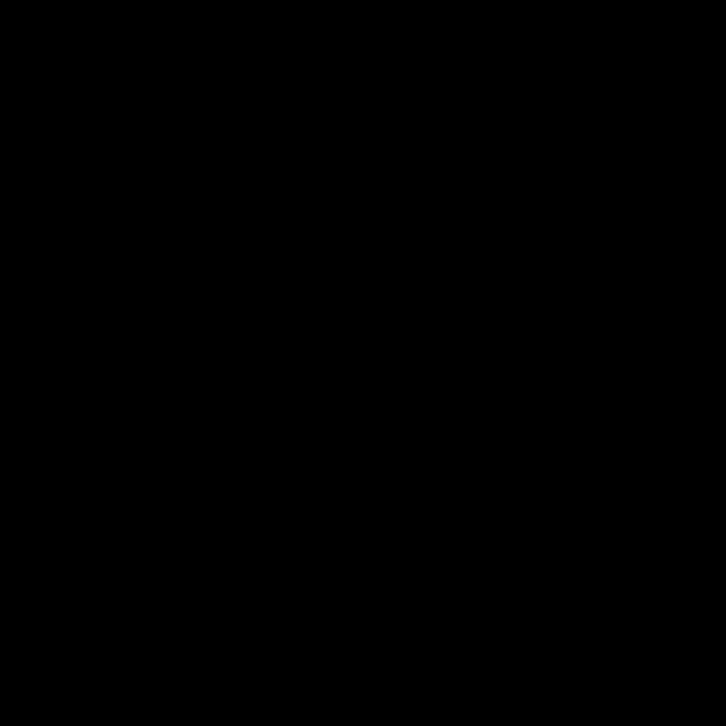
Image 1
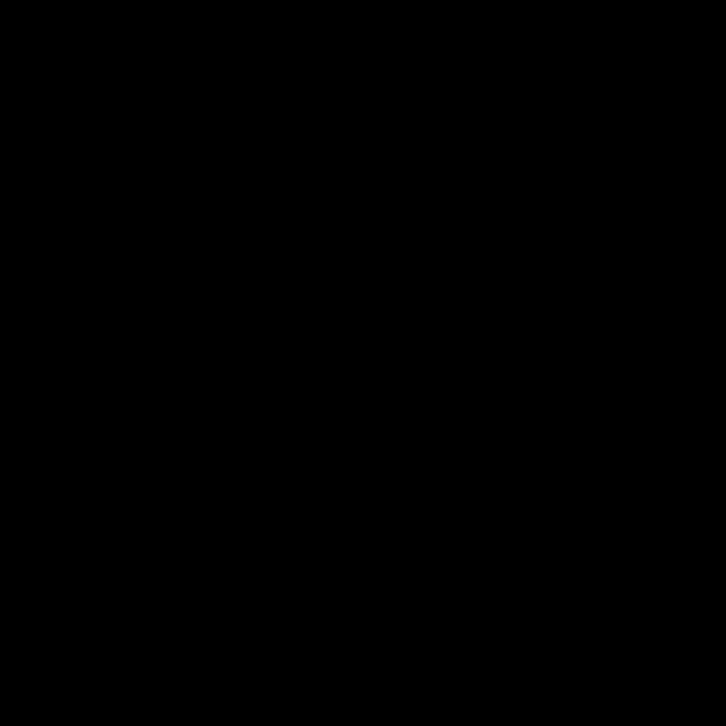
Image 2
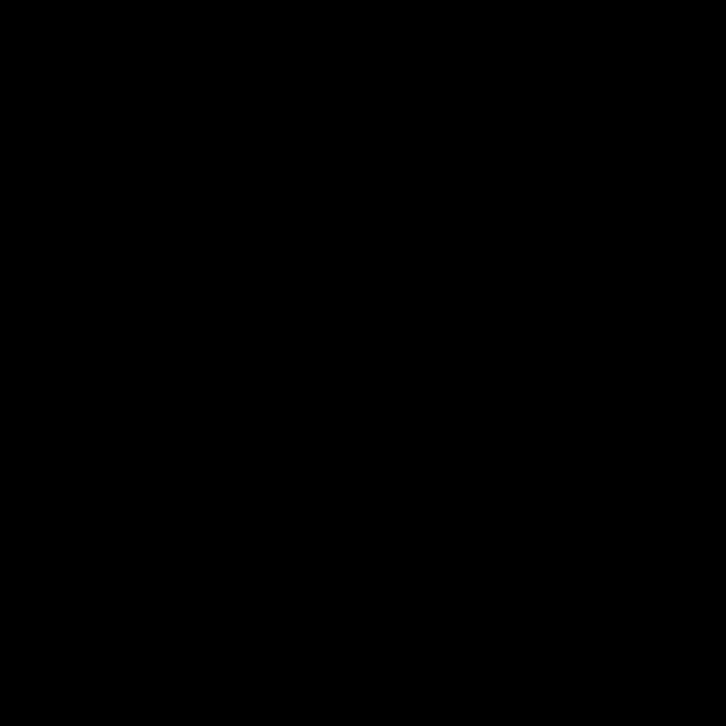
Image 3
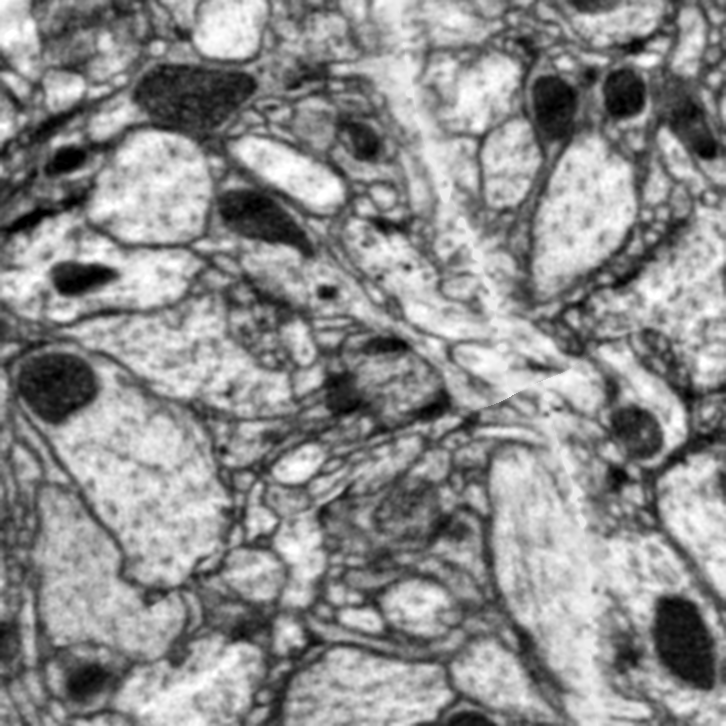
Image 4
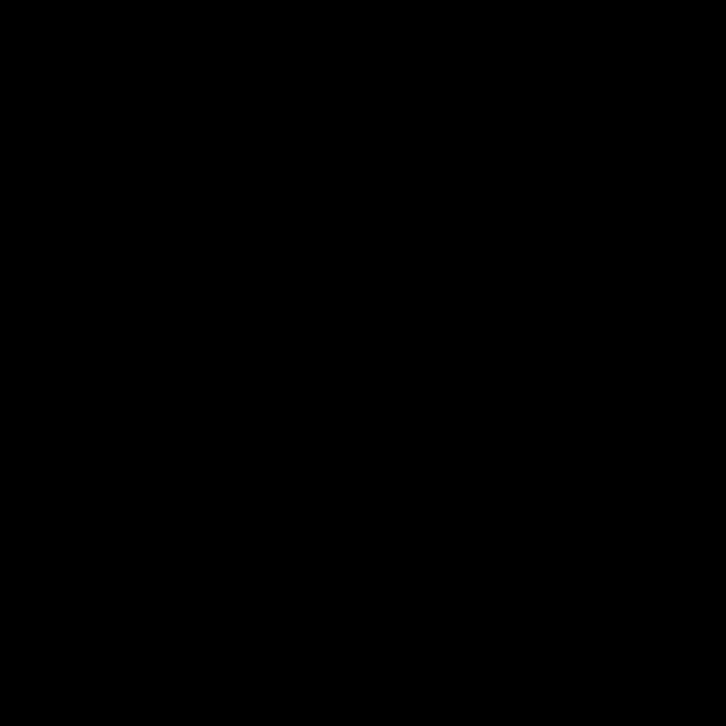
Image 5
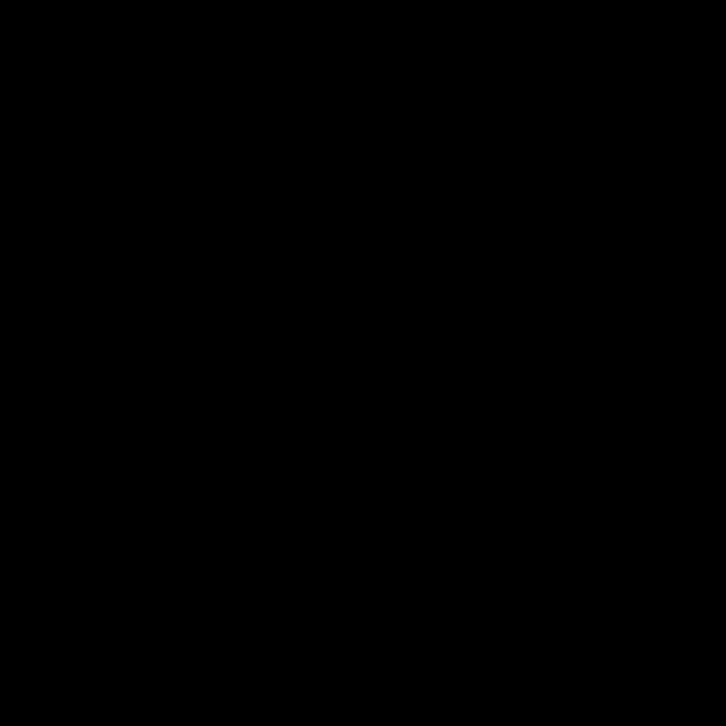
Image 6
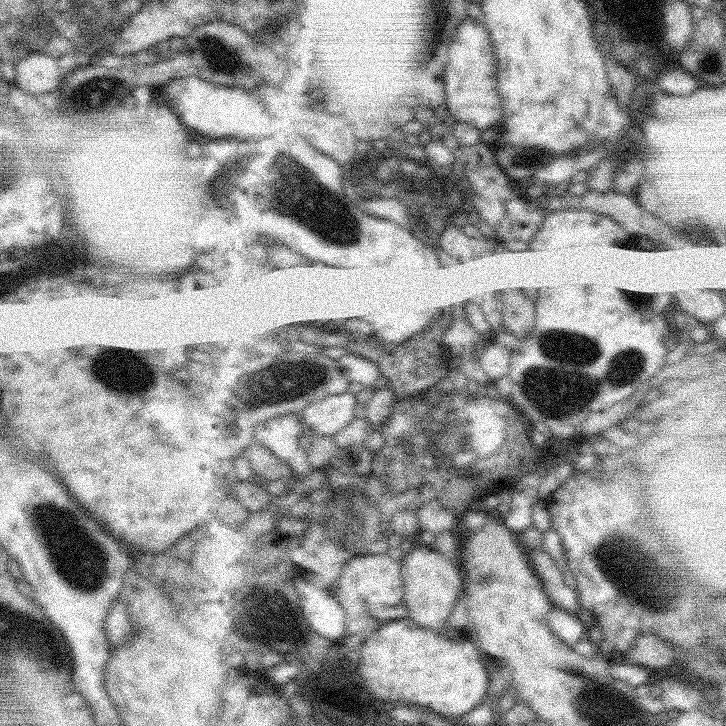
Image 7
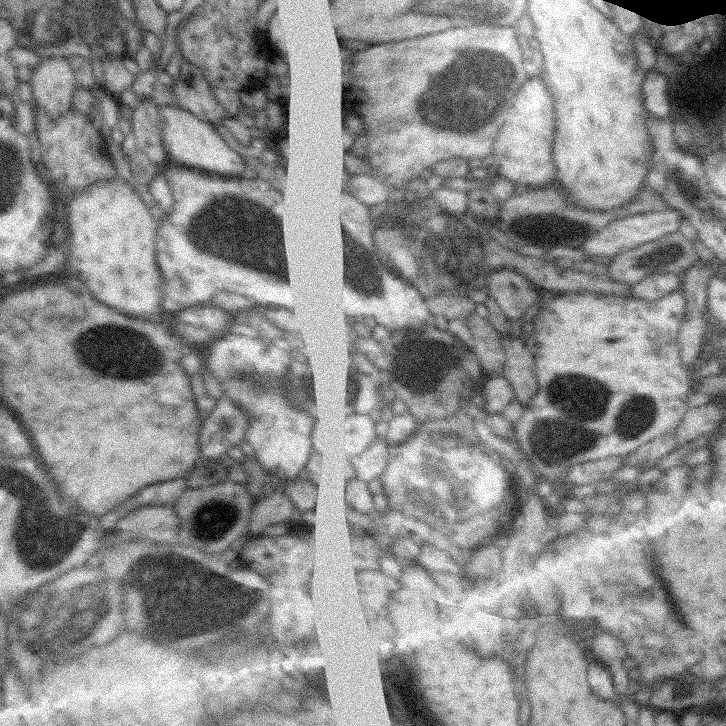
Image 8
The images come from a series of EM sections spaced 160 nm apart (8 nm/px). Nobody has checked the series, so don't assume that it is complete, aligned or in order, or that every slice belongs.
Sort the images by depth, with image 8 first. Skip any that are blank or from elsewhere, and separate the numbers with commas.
8, 7, 4

